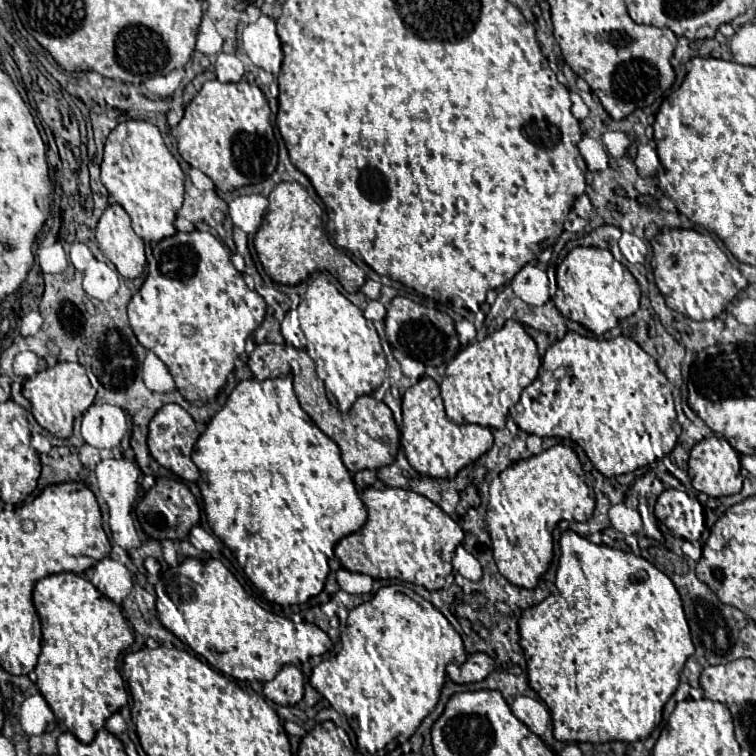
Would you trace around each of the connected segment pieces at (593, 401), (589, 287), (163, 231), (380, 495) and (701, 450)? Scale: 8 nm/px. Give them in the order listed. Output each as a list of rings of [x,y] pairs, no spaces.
[[[570,331],[550,345],[544,353],[538,379],[522,391],[514,411],[514,421],[522,431],[538,437],[572,439],[586,451],[588,459],[604,477],[616,477],[654,463],[654,459],[668,455],[678,439],[674,431],[676,411],[670,381],[658,369],[656,361],[642,351],[636,341],[624,335],[608,341],[582,337]]]
[[[574,247],[555,269],[558,289],[551,297],[552,301],[564,317],[584,325],[594,335],[602,335],[614,329],[622,319],[638,311],[638,281],[620,261],[612,257],[608,249]]]
[[[134,119],[118,123],[104,143],[100,181],[110,197],[130,215],[132,229],[138,237],[152,243],[176,233],[174,219],[184,199],[184,173],[168,151],[156,125]]]
[[[366,487],[364,493],[362,493],[362,501],[368,509],[368,519],[356,535],[350,533],[350,535],[342,537],[336,543],[334,555],[340,561],[340,565],[348,571],[366,573],[374,579],[402,579],[402,581],[420,585],[428,591],[442,589],[446,577],[452,573],[454,549],[464,539],[462,527],[450,515],[446,515],[436,503],[432,503],[424,495],[418,495],[418,493],[408,491],[408,489],[394,489],[394,487],[374,489],[374,487]]]
[[[712,435],[708,439],[702,439],[696,443],[690,451],[688,459],[688,475],[692,479],[694,489],[710,495],[710,497],[724,497],[734,495],[742,489],[742,477],[740,477],[740,455],[736,449],[720,435]]]

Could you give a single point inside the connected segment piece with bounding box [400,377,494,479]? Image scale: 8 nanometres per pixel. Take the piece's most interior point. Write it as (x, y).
(434, 446)

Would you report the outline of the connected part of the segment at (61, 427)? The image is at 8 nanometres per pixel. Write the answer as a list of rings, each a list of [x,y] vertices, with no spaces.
[[[57,362],[54,367],[40,371],[34,379],[28,379],[22,387],[22,395],[32,403],[32,415],[40,427],[54,437],[70,437],[74,419],[80,417],[94,401],[96,389],[90,385],[86,369],[78,362]]]

